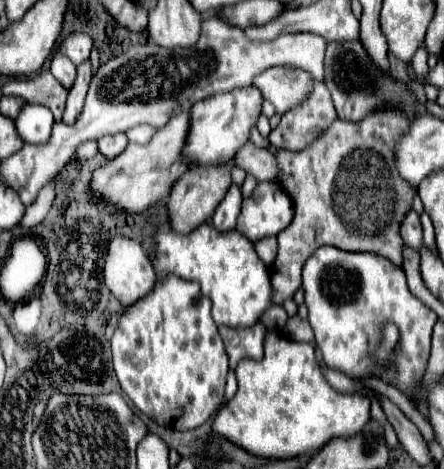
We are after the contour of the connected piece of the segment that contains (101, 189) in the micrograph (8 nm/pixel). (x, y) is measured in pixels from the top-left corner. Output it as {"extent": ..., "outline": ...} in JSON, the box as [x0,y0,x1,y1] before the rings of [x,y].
{"extent":[92,112,190,214],"outline":[[[188,112],[176,114],[164,128],[156,130],[156,134],[152,136],[152,140],[148,144],[144,144],[144,146],[128,144],[128,148],[118,158],[110,160],[106,166],[98,168],[92,174],[94,196],[100,196],[100,198],[108,200],[110,204],[120,206],[134,214],[140,214],[148,206],[164,200],[170,194],[174,182],[184,172],[188,172],[188,162],[182,156],[188,128],[190,128],[190,114]]]}

